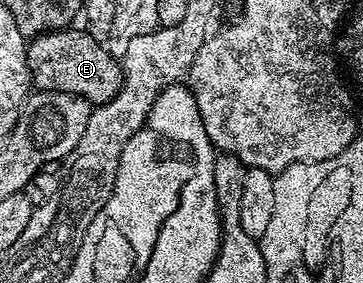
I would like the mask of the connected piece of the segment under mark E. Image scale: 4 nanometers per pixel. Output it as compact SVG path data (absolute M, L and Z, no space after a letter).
M75 26L36 35L27 45L27 65L31 71L31 83L38 91L68 92L92 106L109 102L123 81L122 63L100 41Z

